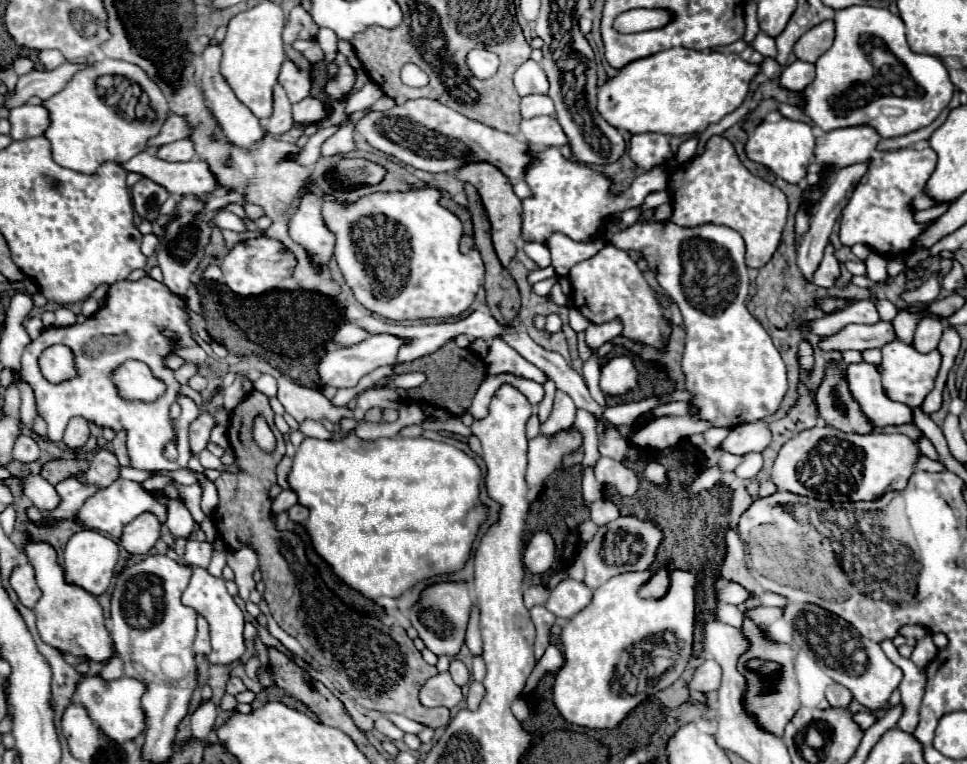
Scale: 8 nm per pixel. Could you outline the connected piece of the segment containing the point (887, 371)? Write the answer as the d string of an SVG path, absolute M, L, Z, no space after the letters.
M901 341L887 343L881 351L883 351L883 375L881 377L883 377L883 389L887 391L887 397L893 401L905 403L909 407L921 405L925 395L933 389L933 381L941 365L939 351L931 351L923 355Z

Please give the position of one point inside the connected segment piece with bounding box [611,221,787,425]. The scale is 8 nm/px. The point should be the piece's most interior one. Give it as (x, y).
(732, 367)

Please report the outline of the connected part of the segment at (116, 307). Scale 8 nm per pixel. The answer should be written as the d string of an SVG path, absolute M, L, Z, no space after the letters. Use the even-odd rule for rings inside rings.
M145 275L139 281L123 279L119 283L113 283L107 291L107 297L99 311L87 321L59 329L49 327L45 329L35 341L31 341L23 353L23 377L29 381L29 385L35 391L37 399L37 413L45 417L49 425L49 439L59 441L63 439L63 431L71 417L79 415L99 427L109 427L113 431L127 431L127 451L131 457L131 467L135 469L181 469L187 467L191 459L191 449L187 441L189 425L199 415L199 407L193 399L187 395L181 395L181 383L175 379L175 371L167 367L165 359L169 353L173 353L179 347L195 347L197 341L193 339L191 325L189 325L189 311L187 311L187 299L183 295L175 295L173 291L167 291L161 281L155 281L153 277ZM169 329L175 333L175 337L163 335L163 331ZM63 343L69 345L75 351L77 359L77 377L51 385L41 373L37 373L37 359L39 359L39 345L55 345ZM127 359L145 361L157 377L161 377L167 383L167 393L159 397L153 403L131 403L117 395L115 385L111 379L103 379L103 371L111 371L119 363ZM173 403L181 405L181 417L177 419L177 425L173 427L169 419L169 407ZM177 437L179 443L179 457L175 461L165 459L163 447Z

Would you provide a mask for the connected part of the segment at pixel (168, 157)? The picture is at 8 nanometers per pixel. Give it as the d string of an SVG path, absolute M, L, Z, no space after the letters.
M181 139L169 145L163 145L157 151L157 157L163 161L191 161L195 149L193 149L193 141L191 139Z

